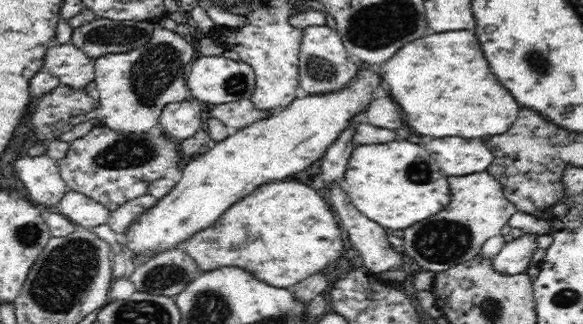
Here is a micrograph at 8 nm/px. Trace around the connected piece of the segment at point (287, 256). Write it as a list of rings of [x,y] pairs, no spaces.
[[[280,180],[265,183],[253,189],[250,195],[246,195],[240,202],[230,206],[216,223],[194,233],[179,247],[194,259],[199,273],[221,267],[240,267],[272,287],[290,289],[310,275],[322,271],[324,267],[342,255],[344,247],[342,247],[341,231],[340,224],[336,222],[330,206],[313,188],[296,181]]]

